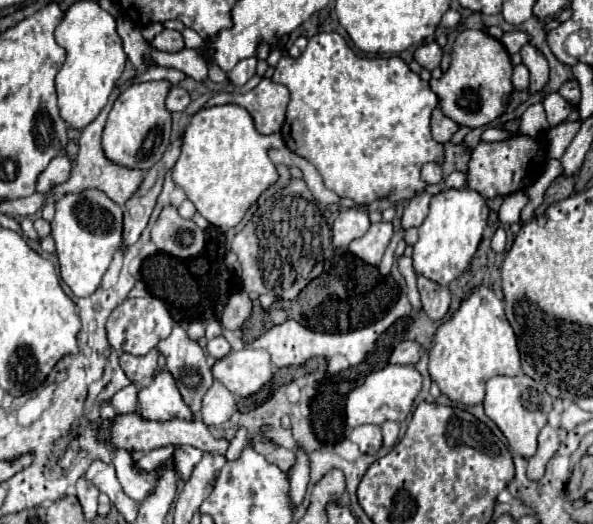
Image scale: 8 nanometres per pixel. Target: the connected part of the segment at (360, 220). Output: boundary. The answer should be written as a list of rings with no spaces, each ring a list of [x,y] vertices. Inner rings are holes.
[[[342,210],[336,220],[334,220],[334,246],[340,246],[340,248],[346,248],[352,240],[360,238],[366,234],[366,230],[370,228],[370,220],[368,220],[368,214],[366,212],[360,212],[360,210]]]

